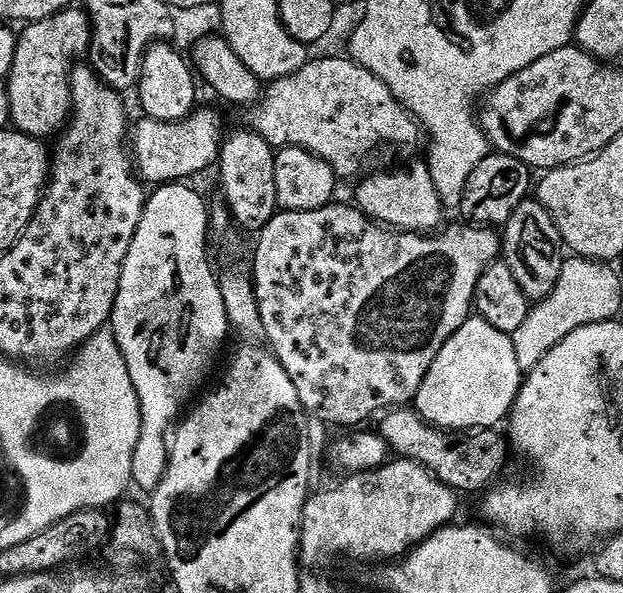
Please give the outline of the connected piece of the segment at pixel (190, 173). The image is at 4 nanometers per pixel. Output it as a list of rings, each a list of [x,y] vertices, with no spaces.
[[[200,106],[183,119],[177,121],[157,121],[146,117],[133,127],[129,143],[133,148],[133,158],[142,182],[147,185],[162,185],[191,181],[194,175],[216,166],[223,146],[225,130],[223,119],[211,107]]]

